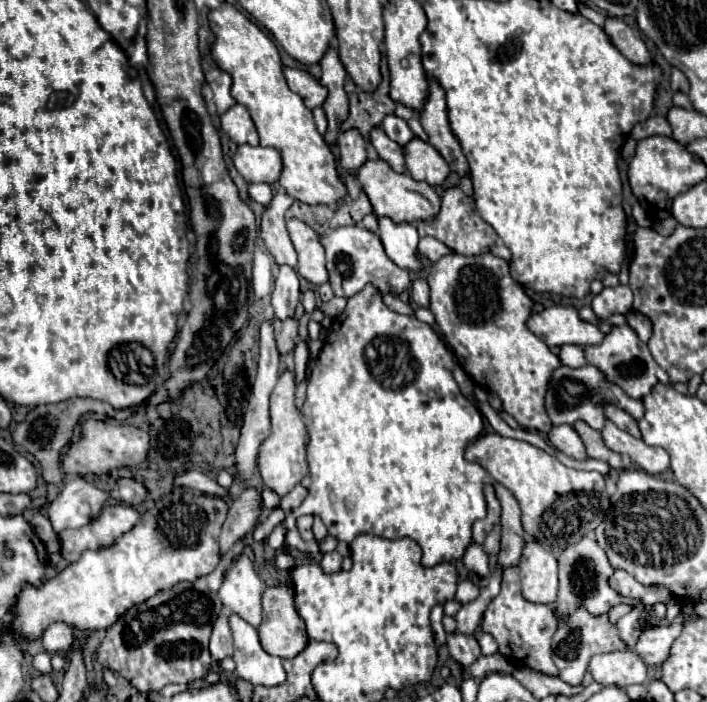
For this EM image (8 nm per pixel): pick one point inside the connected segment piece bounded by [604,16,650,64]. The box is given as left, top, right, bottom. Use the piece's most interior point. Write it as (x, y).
(628, 41)

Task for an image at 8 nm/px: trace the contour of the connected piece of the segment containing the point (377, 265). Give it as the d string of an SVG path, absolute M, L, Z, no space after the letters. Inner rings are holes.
M360 226L336 228L336 230L330 230L326 236L322 236L320 242L326 250L326 270L330 274L330 286L336 296L350 298L356 292L360 292L366 284L376 284L382 278L386 278L386 292L392 292L392 294L402 294L410 286L408 270L396 266L386 256L380 238L366 228L360 228Z

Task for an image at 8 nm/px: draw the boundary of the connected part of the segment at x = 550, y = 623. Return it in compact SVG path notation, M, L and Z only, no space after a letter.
M506 566L504 578L502 578L502 590L500 594L488 604L484 616L482 616L482 630L492 634L498 642L498 652L506 656L522 656L522 662L546 676L558 676L558 668L550 656L550 642L558 628L556 614L546 604L534 604L522 598L520 594L520 576L518 566Z

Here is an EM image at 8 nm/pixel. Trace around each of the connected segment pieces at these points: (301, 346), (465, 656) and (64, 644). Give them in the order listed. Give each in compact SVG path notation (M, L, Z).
M300 340L296 344L296 380L300 382L304 378L304 372L306 372L306 362L308 362L308 342L306 340Z
M450 634L448 636L448 648L450 648L450 654L456 662L460 662L464 668L470 668L478 656L480 656L480 646L476 642L474 636L464 636L464 634Z
M56 622L42 634L42 642L44 642L44 648L50 654L70 652L72 644L74 644L74 632L72 632L72 628L68 624Z

